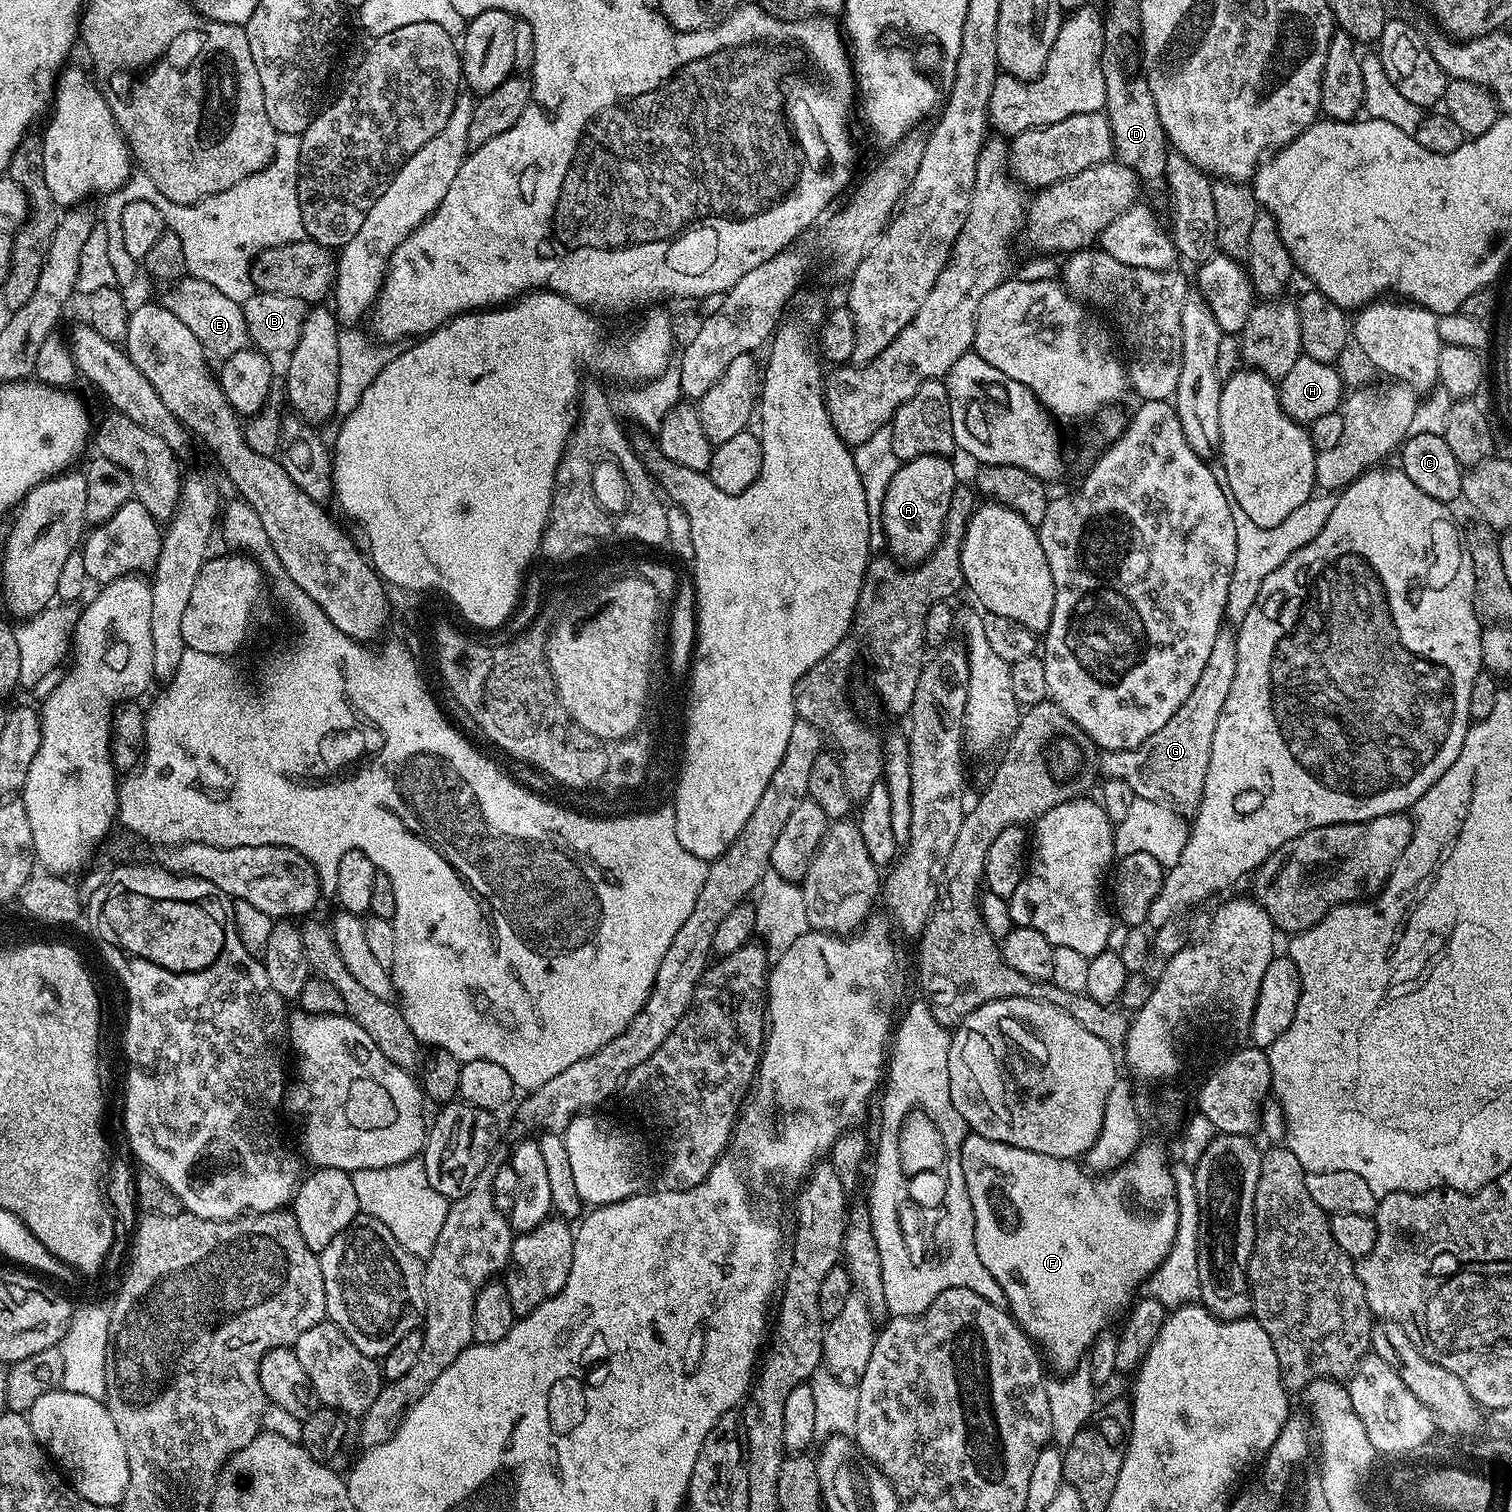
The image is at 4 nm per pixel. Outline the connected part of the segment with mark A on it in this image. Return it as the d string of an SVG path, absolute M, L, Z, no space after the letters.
M919 456L903 461L886 489L881 510L886 548L901 565L922 563L936 549L944 534L950 498L958 486L956 468L952 462L946 456Z

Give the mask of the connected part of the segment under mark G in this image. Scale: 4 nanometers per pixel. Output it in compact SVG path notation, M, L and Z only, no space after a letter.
M1224 626L1214 638L1214 650L1210 650L1210 658L1194 690L1190 690L1190 698L1186 698L1186 702L1174 710L1174 718L1170 718L1162 730L1150 734L1146 742L1130 750L1101 751L1098 756L1099 771L1103 775L1105 772L1112 780L1121 780L1133 792L1133 797L1188 804L1182 808L1183 815L1195 817L1202 802L1202 790L1206 786L1206 770L1210 766L1210 750L1214 746L1218 714L1222 714L1222 706L1226 706L1226 698L1230 698L1235 673L1236 632Z

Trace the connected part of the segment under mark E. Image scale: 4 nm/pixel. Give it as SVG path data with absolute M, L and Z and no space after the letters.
M185 274L171 285L170 291L172 293L168 297L163 297L164 307L173 312L194 333L194 338L198 338L205 353L223 358L230 354L238 354L238 350L249 347L243 307L238 302L226 298L226 294L222 294L210 282Z

